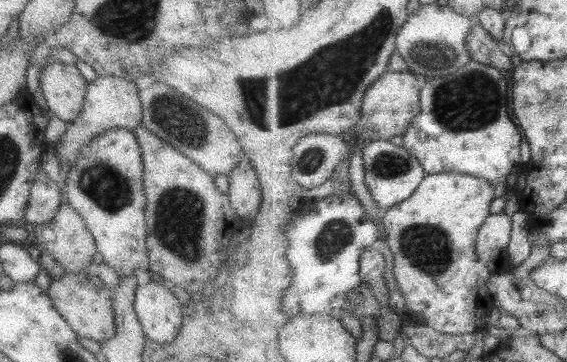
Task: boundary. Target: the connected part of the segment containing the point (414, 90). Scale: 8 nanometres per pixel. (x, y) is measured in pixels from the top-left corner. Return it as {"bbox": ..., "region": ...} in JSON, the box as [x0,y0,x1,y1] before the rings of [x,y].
{"bbox":[355,70,421,141],"region":[[[410,70],[388,71],[384,76],[378,78],[375,84],[364,96],[362,106],[362,118],[355,127],[355,133],[362,139],[370,141],[392,140],[394,136],[404,136],[414,118],[421,113],[421,88],[420,80]]]}

